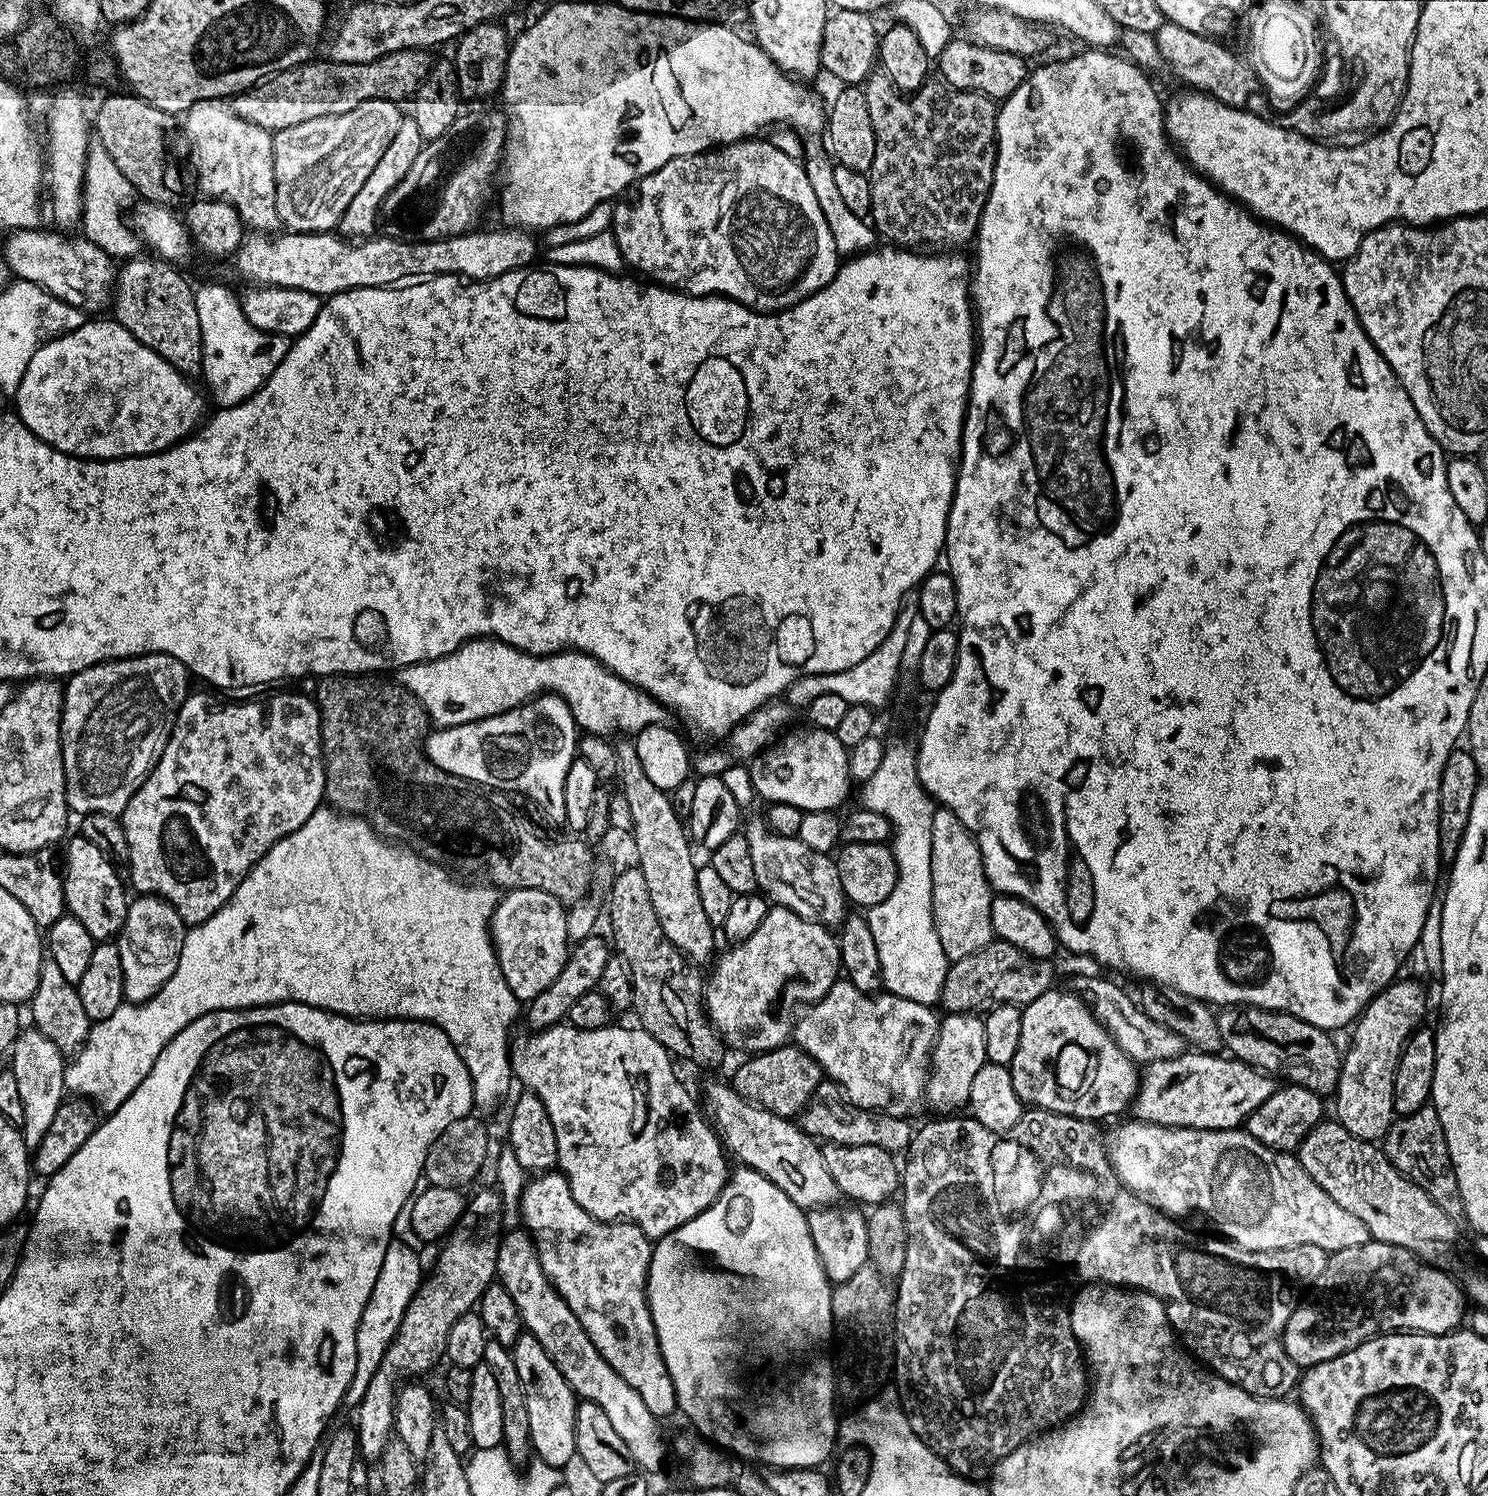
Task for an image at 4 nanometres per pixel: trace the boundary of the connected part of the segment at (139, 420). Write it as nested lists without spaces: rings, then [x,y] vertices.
[[[100,318],[85,319],[78,330],[63,332],[61,336],[44,341],[34,358],[30,358],[26,374],[22,374],[22,386],[18,386],[14,397],[15,415],[42,442],[67,456],[79,456],[81,460],[149,456],[173,448],[191,436],[205,415],[204,400],[199,390],[188,381],[191,379],[170,366],[166,358],[150,350],[150,346],[138,342],[138,338],[134,338],[134,334],[130,334],[130,330],[122,327],[115,318],[96,319]]]

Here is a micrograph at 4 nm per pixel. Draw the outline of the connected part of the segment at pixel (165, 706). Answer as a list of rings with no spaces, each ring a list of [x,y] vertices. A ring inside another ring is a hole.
[[[161,652],[145,656],[128,656],[124,660],[105,660],[67,677],[64,689],[64,709],[60,715],[60,741],[64,763],[64,793],[73,813],[101,812],[123,817],[130,798],[154,770],[162,750],[172,733],[176,711],[190,695],[190,673],[178,658]]]

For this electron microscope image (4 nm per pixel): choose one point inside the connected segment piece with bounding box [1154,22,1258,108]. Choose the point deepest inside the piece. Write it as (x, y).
(1203, 64)

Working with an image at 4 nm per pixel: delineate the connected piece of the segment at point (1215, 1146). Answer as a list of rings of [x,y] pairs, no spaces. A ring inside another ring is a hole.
[[[1135,1118],[1129,1121],[1129,1124],[1120,1124],[1117,1128],[1110,1129],[1108,1136],[1106,1132],[1106,1155],[1109,1164],[1112,1165],[1112,1175],[1128,1191],[1133,1192],[1166,1216],[1188,1218],[1184,1216],[1196,1216],[1201,1212],[1217,1228],[1213,1229],[1223,1239],[1231,1240],[1232,1243],[1243,1248],[1263,1252],[1278,1250],[1286,1246],[1322,1246],[1324,1252],[1331,1254],[1338,1250],[1346,1250],[1350,1246],[1362,1246],[1370,1238],[1366,1230],[1366,1222],[1361,1222],[1355,1214],[1350,1214],[1350,1210],[1338,1206],[1338,1202],[1334,1202],[1334,1198],[1330,1198],[1330,1194],[1326,1194],[1326,1190],[1322,1190],[1322,1186],[1318,1186],[1318,1182],[1314,1182],[1314,1178],[1306,1174],[1306,1170],[1302,1170],[1299,1159],[1295,1155],[1275,1152],[1273,1148],[1262,1146],[1262,1142],[1255,1140],[1246,1130],[1240,1128],[1167,1128],[1161,1124],[1143,1124],[1141,1120]]]

